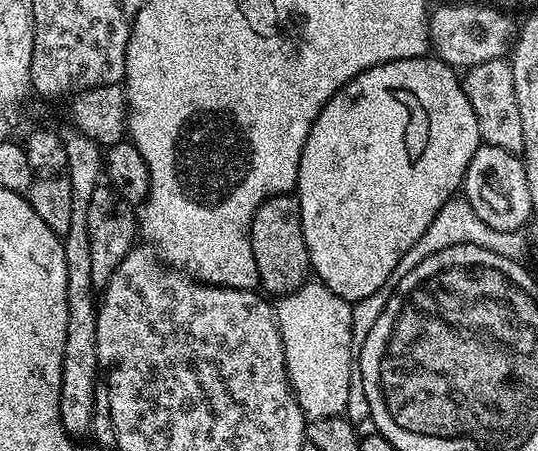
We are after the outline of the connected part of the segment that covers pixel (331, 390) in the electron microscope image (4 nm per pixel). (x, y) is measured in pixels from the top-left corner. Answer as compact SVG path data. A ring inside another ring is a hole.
M317 280L307 281L296 292L281 295L274 306L274 315L278 317L280 336L284 344L284 360L290 387L294 390L294 399L300 404L307 419L336 418L345 415L350 387L350 370L356 364L356 355L352 352L352 312L351 303L345 302L336 292Z

